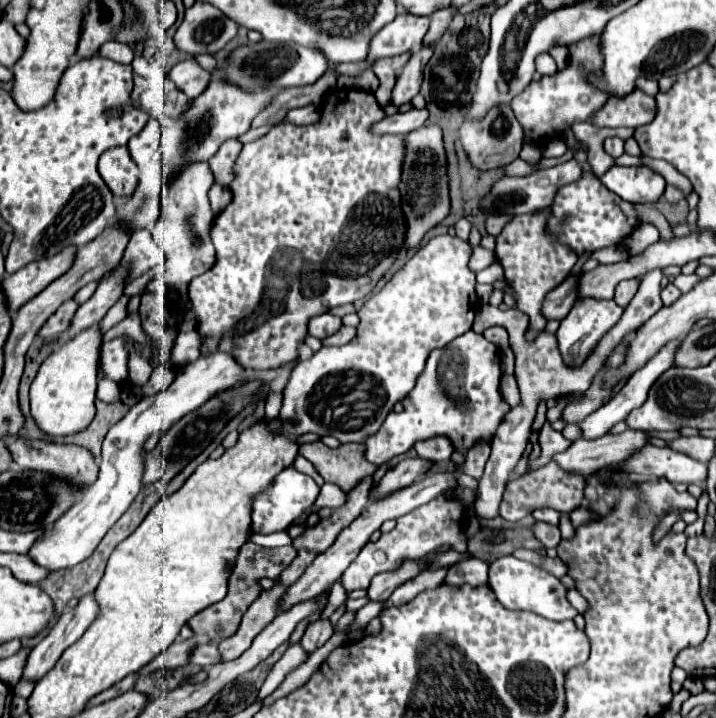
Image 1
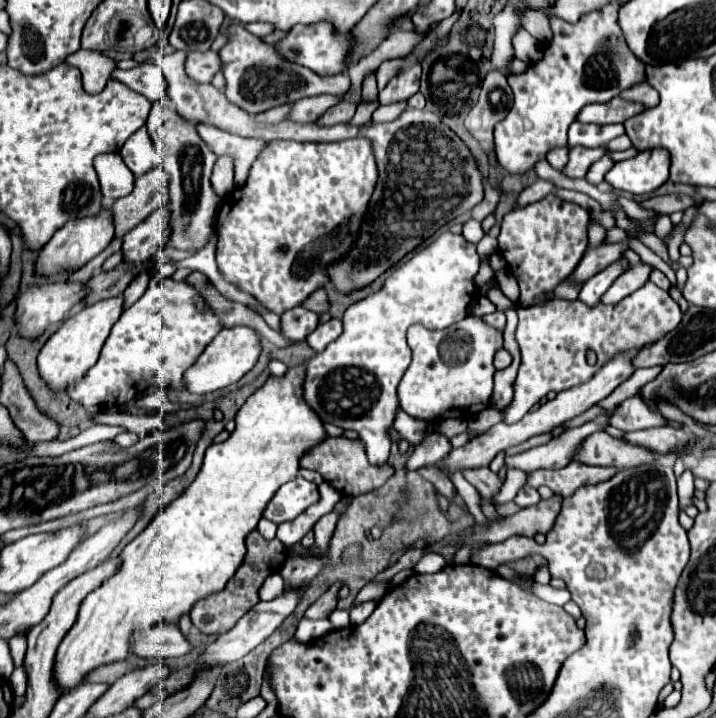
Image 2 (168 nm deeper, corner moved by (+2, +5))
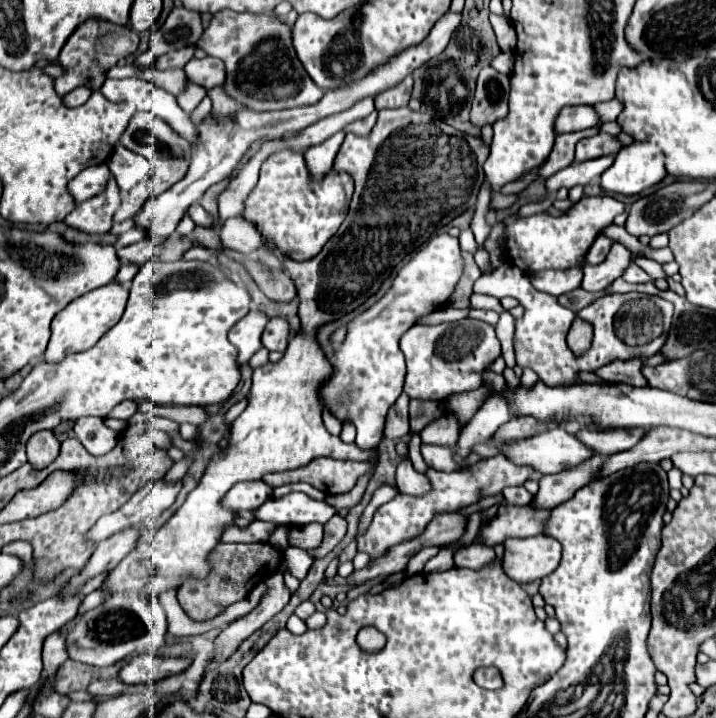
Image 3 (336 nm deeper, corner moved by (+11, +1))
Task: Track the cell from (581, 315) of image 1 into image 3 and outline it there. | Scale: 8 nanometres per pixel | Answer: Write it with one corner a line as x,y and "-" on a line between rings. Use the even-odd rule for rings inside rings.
615,243
603,263
585,265
585,277
581,287
585,291
603,291
625,273
629,263
631,263
631,253
627,251
627,247
623,247
621,243

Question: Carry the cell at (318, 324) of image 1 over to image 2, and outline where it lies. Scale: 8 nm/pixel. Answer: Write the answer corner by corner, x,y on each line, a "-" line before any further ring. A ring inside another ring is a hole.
294,307
282,313
280,333
290,341
304,341
318,327
318,313
312,313
304,307

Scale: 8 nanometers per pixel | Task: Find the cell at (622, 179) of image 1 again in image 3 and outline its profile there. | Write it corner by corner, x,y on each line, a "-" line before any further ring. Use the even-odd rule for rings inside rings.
631,143
615,155
615,163
601,175
601,187
609,193
637,195
657,185
665,173
665,155
653,143

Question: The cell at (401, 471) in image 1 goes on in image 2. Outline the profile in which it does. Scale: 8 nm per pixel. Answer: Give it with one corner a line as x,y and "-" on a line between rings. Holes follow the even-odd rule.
432,431
420,445
416,445
414,453
408,459
408,469
416,471
424,465
436,465
438,461
442,461
442,457
446,457
446,453
450,453
450,449
450,439
440,431

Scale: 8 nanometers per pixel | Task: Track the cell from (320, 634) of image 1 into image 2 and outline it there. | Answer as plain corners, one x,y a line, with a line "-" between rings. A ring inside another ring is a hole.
336,581
336,585
332,585
326,593
322,593
322,597
318,597
318,601
314,601
314,605
308,607
306,617
308,619
326,619
336,609
340,587
342,587
342,581

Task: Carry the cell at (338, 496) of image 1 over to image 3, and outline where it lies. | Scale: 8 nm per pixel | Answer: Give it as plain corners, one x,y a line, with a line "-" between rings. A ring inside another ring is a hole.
281,525
281,527
277,527
277,529
271,533
271,537
269,537
269,543
271,543
275,549
279,549
279,551
285,551
285,549
289,547
289,527
287,527
287,525

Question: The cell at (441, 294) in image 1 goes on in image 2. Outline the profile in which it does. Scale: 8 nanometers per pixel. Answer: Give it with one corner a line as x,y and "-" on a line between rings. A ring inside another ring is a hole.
439,229
432,237
426,239
423,249
418,249
414,257
393,269
386,279
384,287
366,299
350,305
344,313
344,331
330,343
322,353
308,359
308,379
304,383
304,399
318,413
324,423
334,423
348,431
356,431
366,443
366,455
372,465
384,465
390,455
390,427
400,409
398,401
398,383
406,369
410,367
410,347
406,343
406,329
414,323
420,323
428,329
446,329
466,317
466,309
476,295
474,275
480,267
480,255
476,245
466,241
462,235

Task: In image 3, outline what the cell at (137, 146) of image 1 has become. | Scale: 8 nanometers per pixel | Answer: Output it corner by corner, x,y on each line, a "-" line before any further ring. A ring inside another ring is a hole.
117,145
107,165
123,193
129,191
133,185
137,185
141,179
151,175
151,163
143,155
137,155
125,149
123,145

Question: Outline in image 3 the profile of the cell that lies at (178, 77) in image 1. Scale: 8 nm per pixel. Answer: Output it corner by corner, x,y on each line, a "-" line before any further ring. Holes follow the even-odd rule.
205,57
205,59
191,59
185,65
185,75
191,83
203,87
203,89
213,89
223,85
225,81
225,67
219,59
215,57

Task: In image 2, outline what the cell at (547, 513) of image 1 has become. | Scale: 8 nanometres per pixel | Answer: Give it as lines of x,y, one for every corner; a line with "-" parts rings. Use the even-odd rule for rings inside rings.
522,485
520,491
518,491
518,495
514,497
514,503
518,507
532,507
538,501
540,501
540,495
538,495
536,489
530,489
530,485

